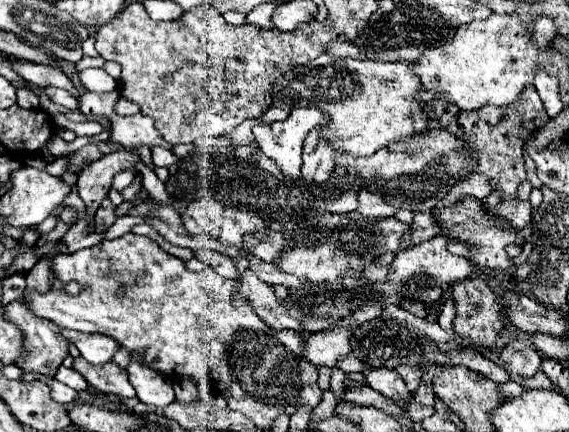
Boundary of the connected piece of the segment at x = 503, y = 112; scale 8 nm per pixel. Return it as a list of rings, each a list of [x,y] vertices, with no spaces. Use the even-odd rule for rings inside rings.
[[[526,85],[518,101],[506,107],[482,107],[478,111],[460,111],[460,107],[452,103],[430,101],[426,105],[426,113],[428,117],[438,117],[440,127],[464,137],[470,143],[470,147],[476,149],[478,167],[472,167],[472,169],[476,173],[484,173],[492,177],[494,187],[502,191],[506,197],[516,197],[518,185],[526,179],[526,169],[522,159],[524,141],[550,121],[534,85]]]

